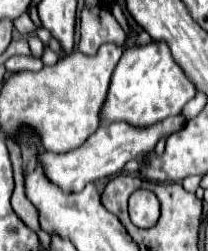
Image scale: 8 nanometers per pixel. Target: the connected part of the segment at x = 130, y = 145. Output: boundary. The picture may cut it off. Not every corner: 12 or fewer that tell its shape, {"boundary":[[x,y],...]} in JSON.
{"boundary":[[188,122],[102,124],[82,146],[40,160],[64,192],[120,174]]}

